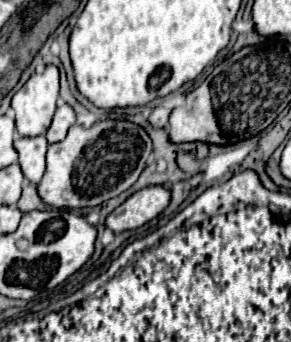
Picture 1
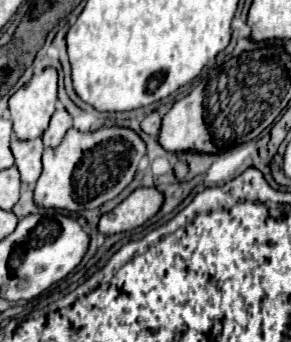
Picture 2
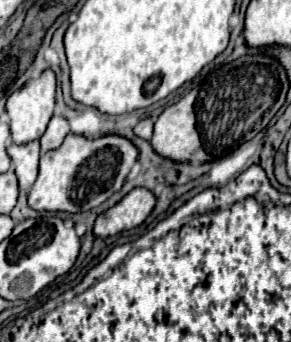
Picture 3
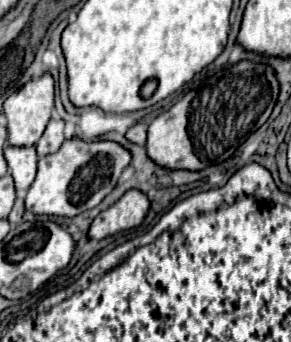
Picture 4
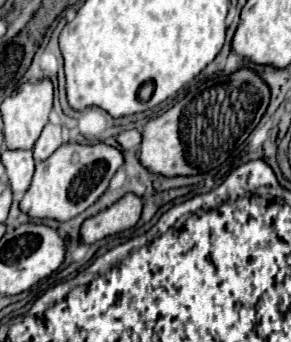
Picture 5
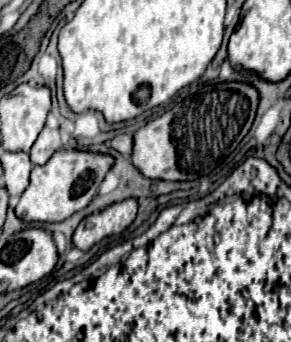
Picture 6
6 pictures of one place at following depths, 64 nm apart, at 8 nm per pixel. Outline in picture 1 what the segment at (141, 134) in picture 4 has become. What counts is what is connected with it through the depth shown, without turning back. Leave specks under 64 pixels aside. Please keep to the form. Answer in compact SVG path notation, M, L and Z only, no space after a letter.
M158 106L150 114L150 124L156 126L156 128L164 128L168 124L168 116L170 116L170 110L164 108L164 106Z

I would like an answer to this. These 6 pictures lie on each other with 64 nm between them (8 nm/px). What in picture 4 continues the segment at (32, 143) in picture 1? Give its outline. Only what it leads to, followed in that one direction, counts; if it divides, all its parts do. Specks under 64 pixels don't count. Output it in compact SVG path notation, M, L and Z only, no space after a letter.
M6 146L4 158L12 170L18 196L26 194L36 178L36 146Z

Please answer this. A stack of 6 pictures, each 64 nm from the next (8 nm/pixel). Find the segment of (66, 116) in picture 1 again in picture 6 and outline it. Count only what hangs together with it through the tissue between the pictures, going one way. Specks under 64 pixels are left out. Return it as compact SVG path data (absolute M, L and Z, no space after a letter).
M44 128L38 136L38 140L34 142L32 150L30 150L30 160L34 164L46 164L48 158L62 148L62 140L60 140L60 132L52 130L52 128Z

